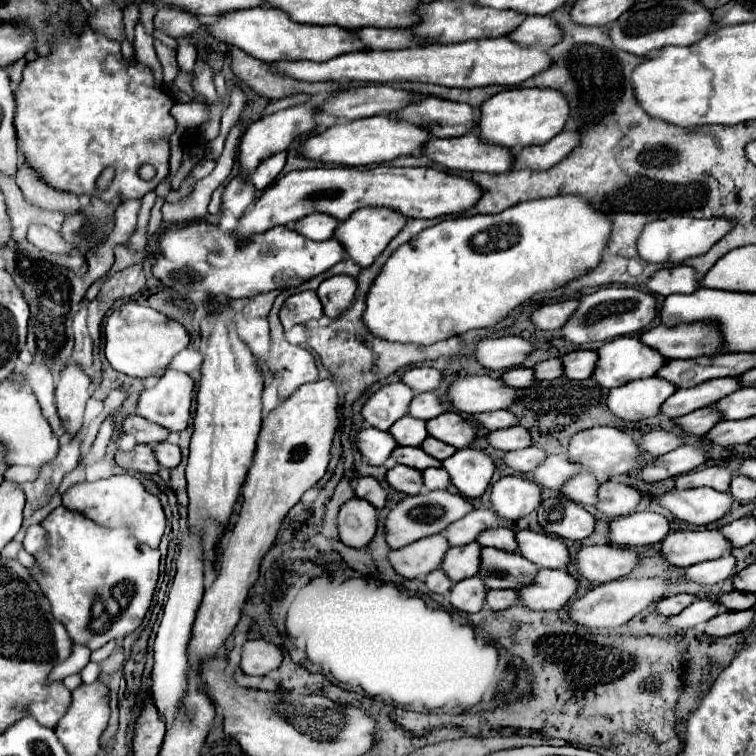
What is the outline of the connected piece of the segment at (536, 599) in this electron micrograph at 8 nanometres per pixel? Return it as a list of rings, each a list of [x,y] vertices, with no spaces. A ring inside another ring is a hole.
[[[540,570],[536,582],[518,590],[520,604],[530,610],[560,610],[578,590],[578,580],[566,570]]]

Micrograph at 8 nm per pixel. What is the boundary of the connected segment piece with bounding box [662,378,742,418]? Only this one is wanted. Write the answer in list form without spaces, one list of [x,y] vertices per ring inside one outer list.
[[[714,378],[710,382],[702,382],[698,386],[686,388],[686,390],[676,390],[664,404],[662,404],[662,414],[670,418],[686,416],[698,408],[706,408],[716,404],[718,400],[726,398],[734,390],[740,390],[742,382],[738,378]]]

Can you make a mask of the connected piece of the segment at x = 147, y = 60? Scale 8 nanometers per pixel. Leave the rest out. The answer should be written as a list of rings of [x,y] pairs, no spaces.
[[[138,22],[136,28],[134,28],[134,50],[136,50],[136,60],[142,62],[142,64],[146,64],[146,66],[150,66],[150,68],[154,70],[156,80],[162,84],[163,71],[162,68],[160,68],[158,58],[156,58],[156,52],[154,52],[152,42],[154,42],[154,38],[152,38],[150,34],[146,34],[142,22]]]

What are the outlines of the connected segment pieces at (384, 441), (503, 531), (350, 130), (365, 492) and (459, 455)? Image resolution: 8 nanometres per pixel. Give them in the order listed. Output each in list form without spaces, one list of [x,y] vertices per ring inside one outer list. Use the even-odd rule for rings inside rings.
[[[372,426],[358,432],[358,448],[372,466],[382,466],[392,456],[396,446],[398,442],[390,438],[390,432],[382,432]]]
[[[498,526],[498,528],[490,528],[484,530],[478,540],[480,546],[494,546],[498,550],[506,550],[506,552],[516,552],[516,538],[514,538],[514,530]]]
[[[372,116],[364,120],[352,120],[348,124],[336,124],[322,134],[310,136],[302,146],[302,156],[324,164],[368,166],[390,162],[400,156],[418,156],[426,148],[428,138],[430,132],[414,126],[412,122],[402,122],[400,118],[392,116]]]
[[[360,478],[354,492],[356,492],[358,498],[368,500],[370,504],[374,504],[378,510],[386,508],[388,494],[386,494],[386,490],[380,486],[380,482],[376,478]]]
[[[478,448],[458,450],[454,456],[446,458],[442,466],[464,498],[482,496],[494,474],[492,458]]]

